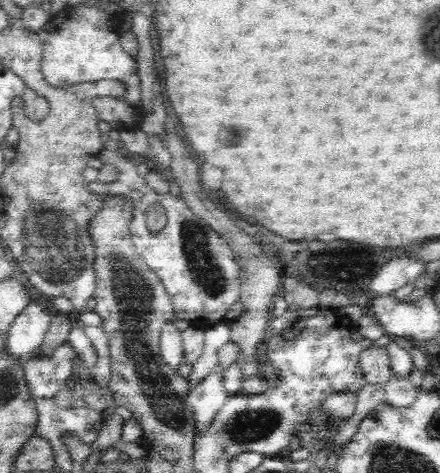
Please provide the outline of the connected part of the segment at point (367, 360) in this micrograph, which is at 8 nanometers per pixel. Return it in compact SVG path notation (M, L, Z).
M373 346L359 354L359 369L368 384L385 385L393 376L386 346Z

